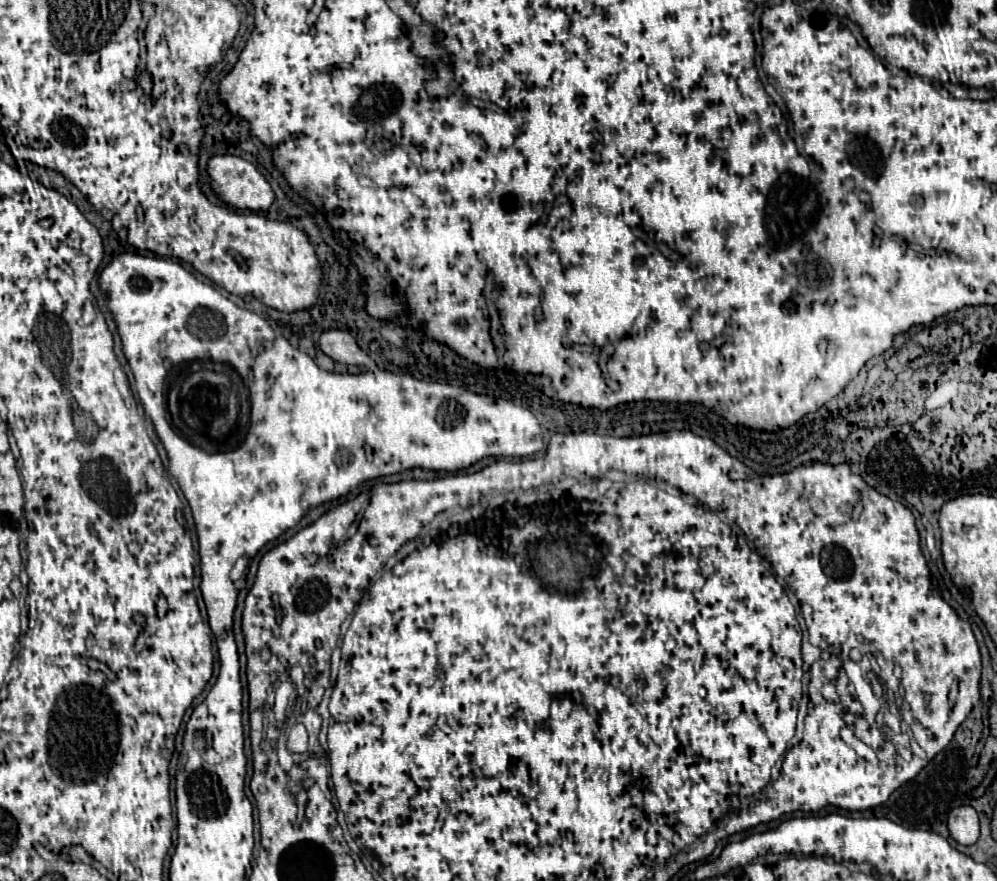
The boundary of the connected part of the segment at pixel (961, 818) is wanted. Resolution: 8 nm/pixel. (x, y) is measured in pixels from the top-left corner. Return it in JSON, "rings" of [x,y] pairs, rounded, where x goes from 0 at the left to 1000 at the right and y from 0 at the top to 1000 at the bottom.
{"rings":[[[961,915],[959,919],[955,919],[951,924],[951,942],[961,958],[977,958],[983,949],[983,933],[979,919],[975,915]]]}

